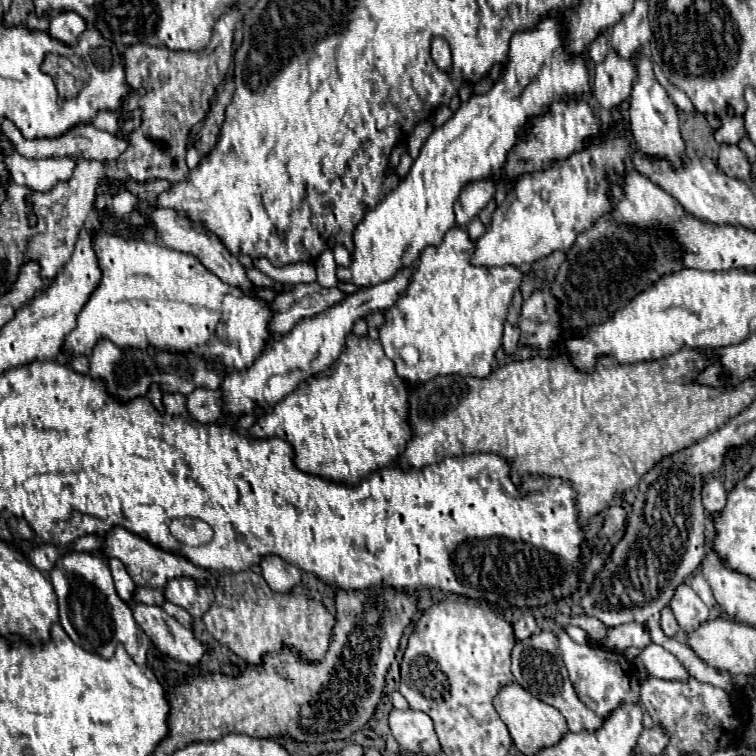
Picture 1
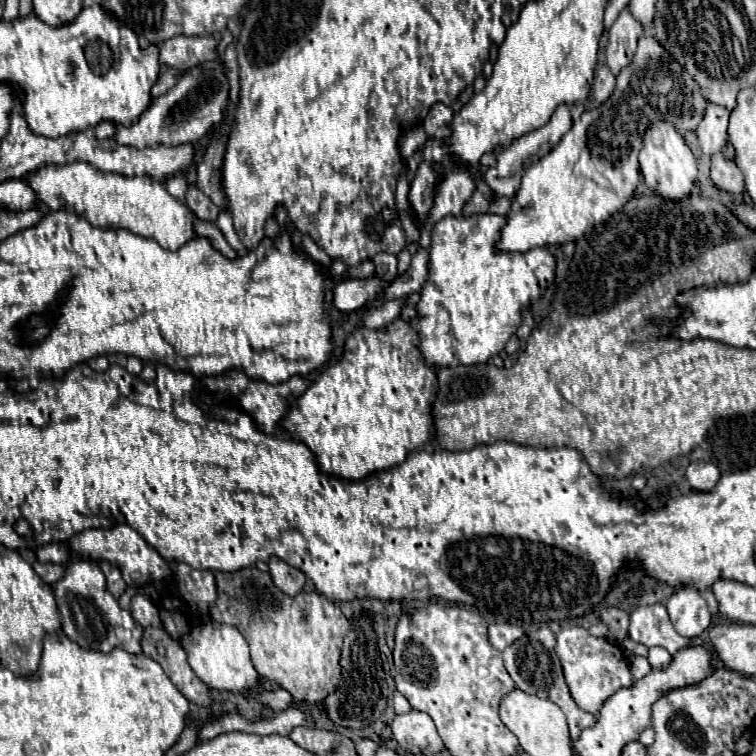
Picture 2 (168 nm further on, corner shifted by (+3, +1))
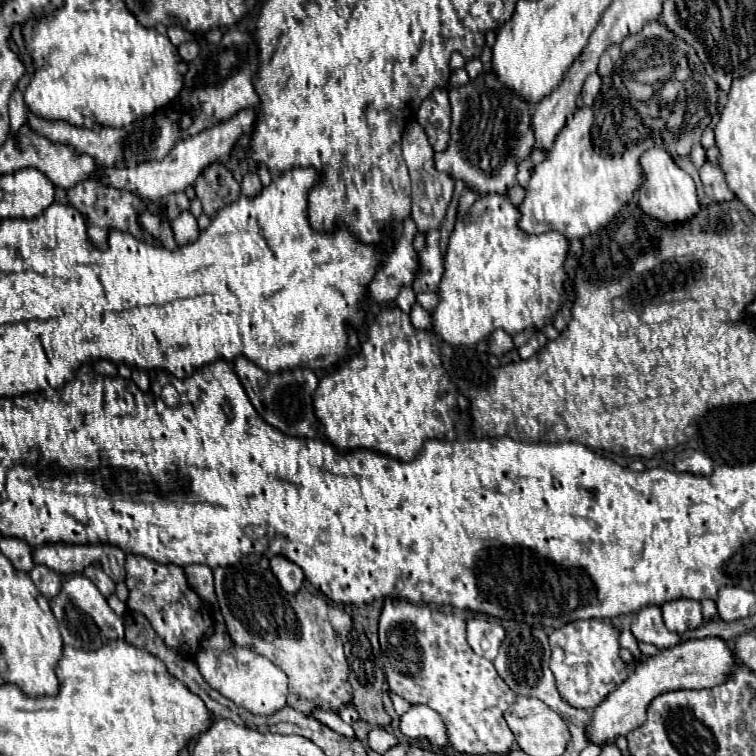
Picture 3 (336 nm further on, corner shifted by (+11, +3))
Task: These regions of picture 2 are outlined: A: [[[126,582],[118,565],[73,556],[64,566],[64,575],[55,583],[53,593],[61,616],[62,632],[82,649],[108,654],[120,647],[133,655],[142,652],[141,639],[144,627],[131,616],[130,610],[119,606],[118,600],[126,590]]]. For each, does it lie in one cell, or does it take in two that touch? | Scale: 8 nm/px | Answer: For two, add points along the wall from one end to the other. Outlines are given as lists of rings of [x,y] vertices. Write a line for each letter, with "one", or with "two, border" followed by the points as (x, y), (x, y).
A: two, border (98, 562), (98, 566), (104, 574), (106, 589), (118, 599)

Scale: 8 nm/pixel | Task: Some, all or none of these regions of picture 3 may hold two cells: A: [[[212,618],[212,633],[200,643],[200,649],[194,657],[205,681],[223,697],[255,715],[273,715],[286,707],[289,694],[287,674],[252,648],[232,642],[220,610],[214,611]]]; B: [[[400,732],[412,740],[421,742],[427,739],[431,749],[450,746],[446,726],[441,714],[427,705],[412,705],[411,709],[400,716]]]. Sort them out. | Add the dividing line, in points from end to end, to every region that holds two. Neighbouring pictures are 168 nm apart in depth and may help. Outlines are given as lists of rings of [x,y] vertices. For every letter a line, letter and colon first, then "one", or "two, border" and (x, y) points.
A: one
B: one

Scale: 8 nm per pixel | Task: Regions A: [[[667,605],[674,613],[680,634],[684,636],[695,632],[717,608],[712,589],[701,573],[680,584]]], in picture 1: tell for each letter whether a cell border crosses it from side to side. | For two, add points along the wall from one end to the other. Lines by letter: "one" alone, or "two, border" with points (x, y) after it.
A: two, border (688, 582), (688, 585), (710, 611)

